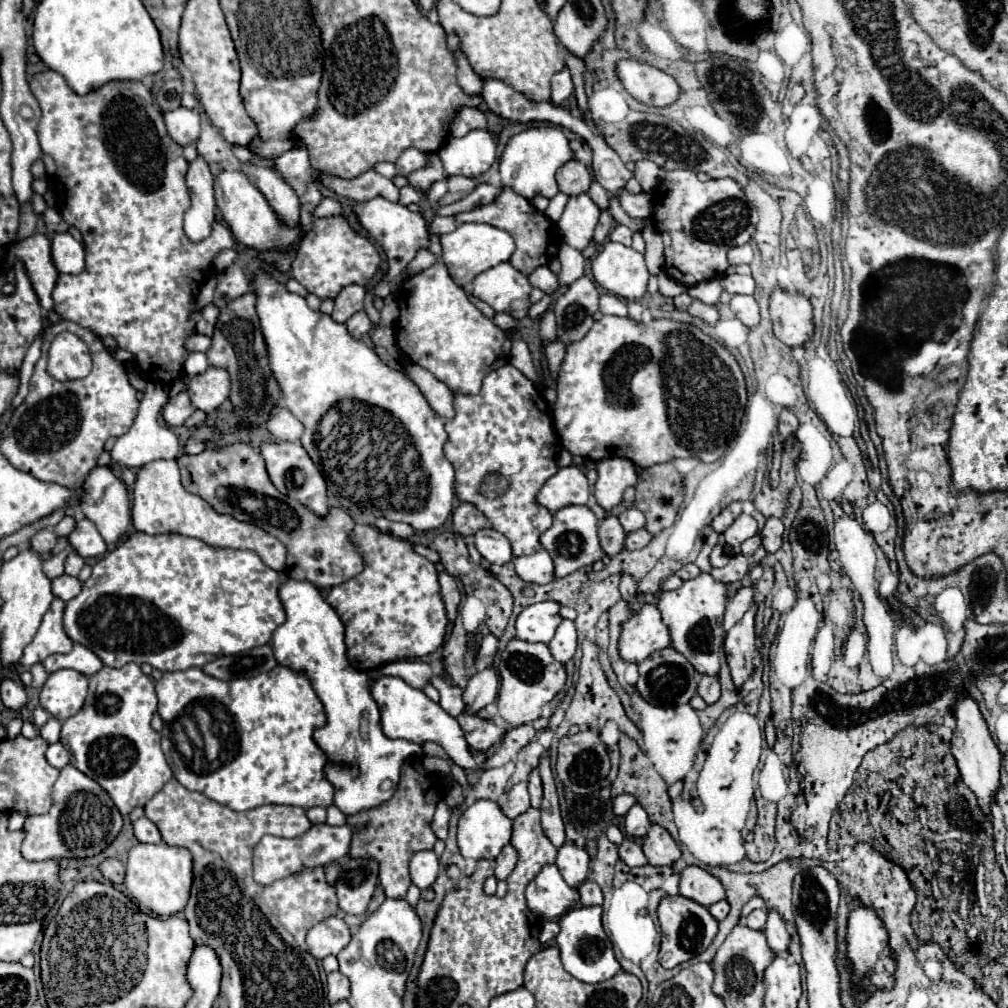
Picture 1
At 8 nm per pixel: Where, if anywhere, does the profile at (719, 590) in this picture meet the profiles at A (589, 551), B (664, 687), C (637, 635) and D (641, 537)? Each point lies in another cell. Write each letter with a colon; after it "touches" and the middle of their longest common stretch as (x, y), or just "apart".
A: apart
B: touches (685, 658)
C: touches (664, 622)
D: apart

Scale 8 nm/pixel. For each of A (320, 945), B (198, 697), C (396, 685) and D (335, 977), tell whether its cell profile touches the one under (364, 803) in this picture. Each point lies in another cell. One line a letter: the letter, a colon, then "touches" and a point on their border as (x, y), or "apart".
A: apart
B: touches (319, 727)
C: touches (380, 720)
D: apart

